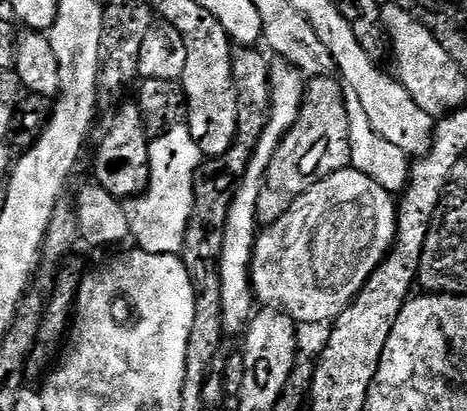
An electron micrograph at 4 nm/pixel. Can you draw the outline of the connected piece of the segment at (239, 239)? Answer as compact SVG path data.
M274 65L271 70L271 89L273 92L273 109L269 122L265 126L265 134L259 140L257 150L245 176L241 179L237 195L233 198L231 212L227 216L223 248L221 249L221 291L223 292L223 324L230 335L240 335L248 327L250 318L255 313L255 295L251 267L253 265L253 249L257 243L259 223L257 221L257 201L261 195L263 179L271 164L273 154L281 144L282 138L293 129L301 111L301 99L305 96L306 83L302 75L292 65Z

